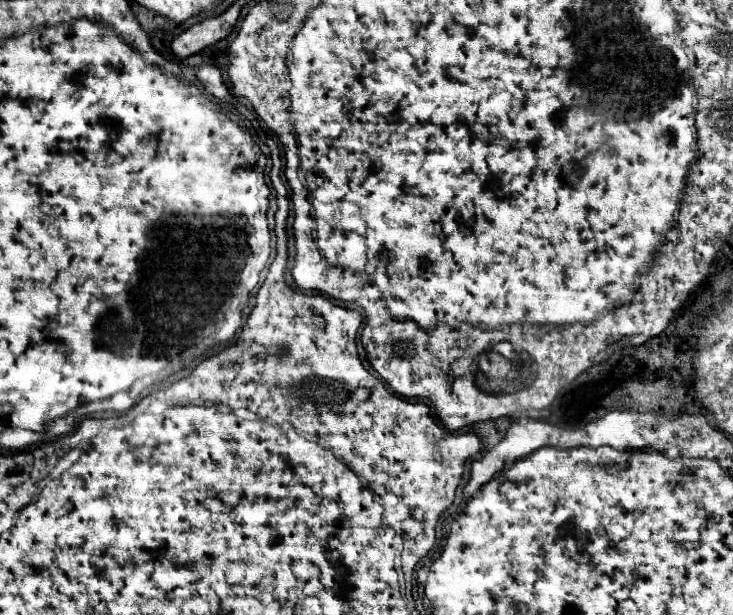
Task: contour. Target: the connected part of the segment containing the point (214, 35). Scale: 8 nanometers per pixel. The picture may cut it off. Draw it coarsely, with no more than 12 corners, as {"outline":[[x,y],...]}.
{"outline":[[236,8],[206,18],[172,40],[180,60],[230,36]]}

